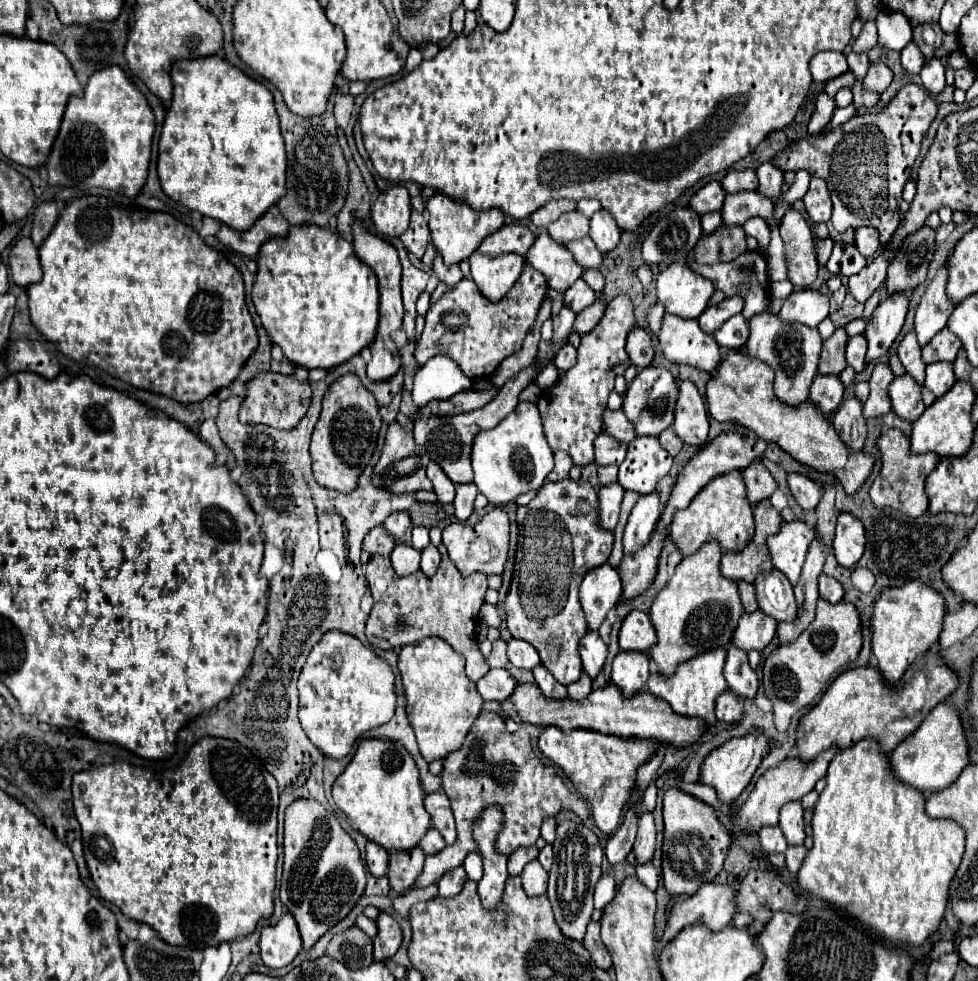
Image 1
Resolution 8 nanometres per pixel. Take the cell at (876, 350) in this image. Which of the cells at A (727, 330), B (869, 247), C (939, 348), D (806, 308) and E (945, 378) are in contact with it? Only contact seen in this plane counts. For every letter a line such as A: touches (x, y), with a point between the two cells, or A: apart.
A: apart
B: apart
C: apart
D: apart
E: apart

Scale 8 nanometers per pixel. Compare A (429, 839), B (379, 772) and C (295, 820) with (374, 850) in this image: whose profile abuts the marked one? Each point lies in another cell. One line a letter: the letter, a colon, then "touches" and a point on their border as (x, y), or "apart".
A: apart
B: touches (379, 845)
C: touches (365, 866)

